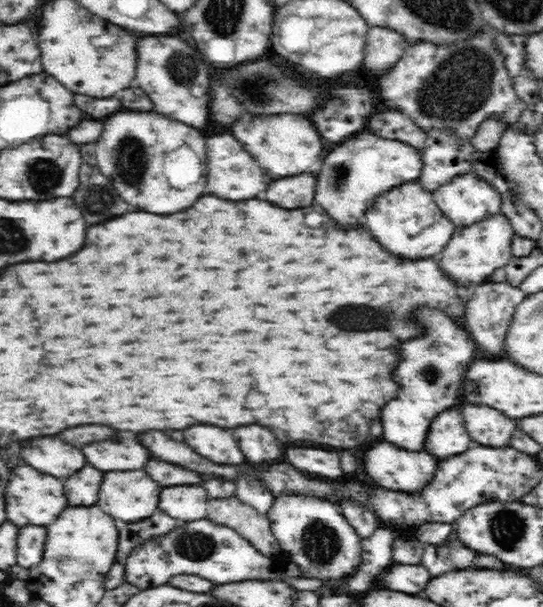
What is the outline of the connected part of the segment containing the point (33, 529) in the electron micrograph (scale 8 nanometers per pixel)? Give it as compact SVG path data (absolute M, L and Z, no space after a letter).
M23 526L19 530L17 563L31 568L43 560L47 540L47 526Z

